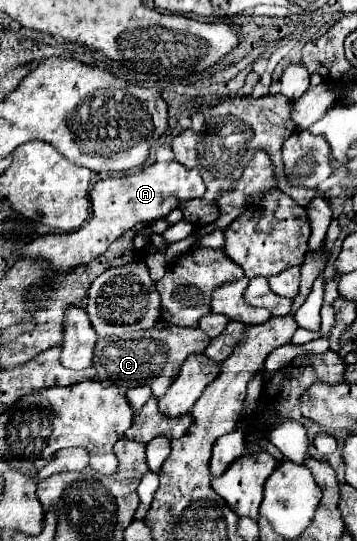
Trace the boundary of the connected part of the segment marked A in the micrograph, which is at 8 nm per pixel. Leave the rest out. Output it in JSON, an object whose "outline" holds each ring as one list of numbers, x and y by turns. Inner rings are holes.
{"outline":[[177,161,171,163,153,163,141,171,127,175,113,175,95,183,91,189,91,211,93,217,73,233,51,233,37,237,35,241,23,247,21,257,43,257,53,269,69,271,81,263,91,263,99,255,103,255,109,245,119,239,125,231,129,231,135,223,155,221,167,217,173,209,177,209,183,201,203,197,205,183,197,169,187,169]]}

